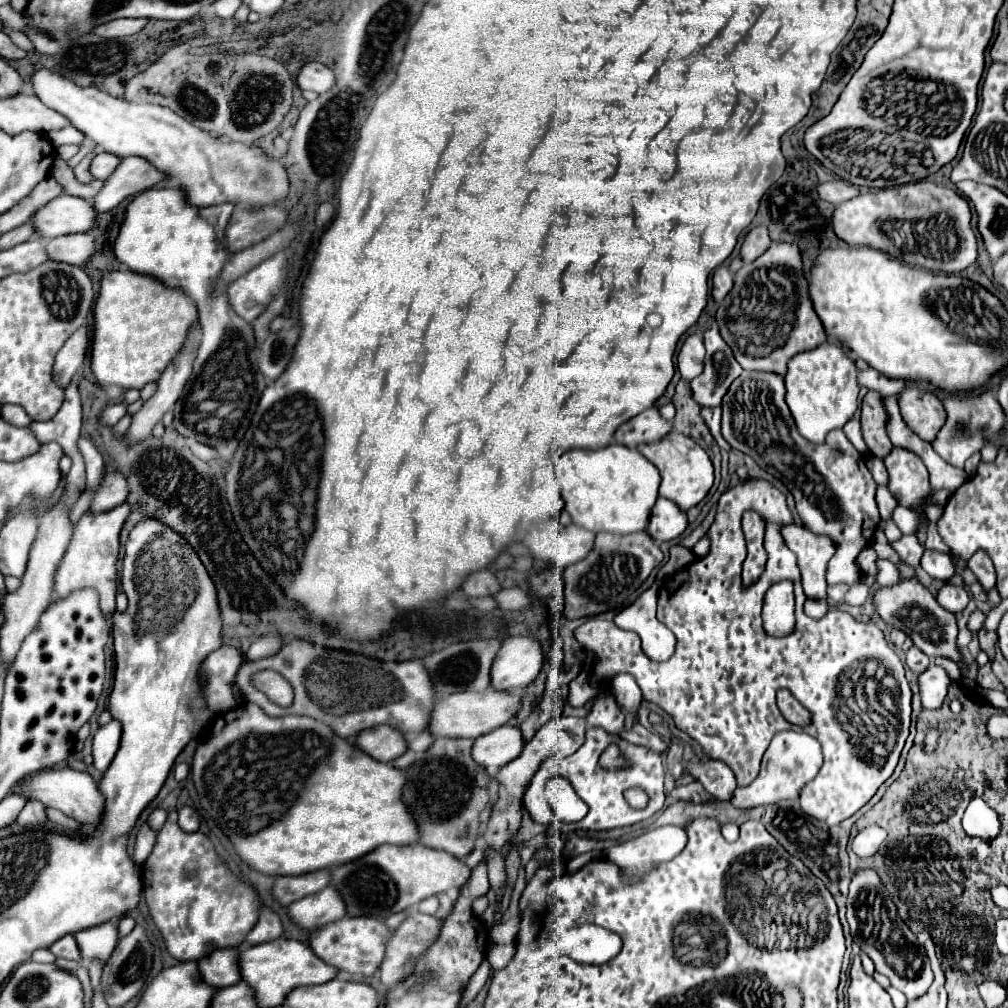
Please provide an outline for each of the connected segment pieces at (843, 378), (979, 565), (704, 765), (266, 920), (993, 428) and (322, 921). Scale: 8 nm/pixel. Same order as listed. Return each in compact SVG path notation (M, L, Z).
M825 342L813 350L801 352L789 360L789 370L785 374L785 402L795 418L797 430L803 438L815 444L823 444L827 432L843 428L857 412L857 372L855 362L837 344Z
M977 550L971 560L967 562L967 568L979 578L979 582L983 584L985 590L991 590L995 586L995 570L993 570L993 562L987 556L985 550Z
M707 760L707 762L681 762L683 768L697 778L707 792L711 792L711 796L715 796L717 800L727 800L731 798L733 790L737 788L737 780L735 774L731 772L731 768L719 760Z
M265 904L259 908L259 920L257 924L251 928L251 932L247 934L245 942L249 942L251 946L255 944L261 944L261 942L271 942L275 938L279 938L283 934L283 924L281 924L281 918L271 910L267 908Z
M979 388L979 390L969 390L969 392L959 392L959 394L947 394L943 398L945 410L947 410L947 422L933 440L935 452L949 462L951 466L963 468L965 460L969 454L975 454L983 448L985 438L1001 438L1001 430L1005 424L1005 414L995 398L995 394L989 388Z
M327 886L317 894L311 894L307 898L301 898L299 902L293 902L289 906L289 916L297 926L309 932L343 918L345 916L343 898L339 898L339 892L335 890L335 886Z

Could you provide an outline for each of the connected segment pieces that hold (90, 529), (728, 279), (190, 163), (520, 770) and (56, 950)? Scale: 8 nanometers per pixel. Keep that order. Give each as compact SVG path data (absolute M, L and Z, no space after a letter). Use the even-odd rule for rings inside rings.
M123 502L121 506L107 510L107 512L87 512L83 518L75 524L73 538L69 542L69 548L57 568L55 574L55 594L59 598L71 594L73 590L81 590L85 586L91 586L99 592L101 598L101 610L105 614L115 612L115 592L117 592L117 558L119 558L119 534L123 528L123 522L129 518L131 506L129 502Z
M723 264L723 266L719 266L717 270L715 270L715 274L713 274L713 298L715 298L715 302L721 302L723 298L725 298L725 294L727 292L731 292L731 288L733 288L733 274L729 272L729 268Z
M45 68L35 70L31 74L29 84L31 84L33 94L39 96L41 102L45 102L45 106L67 116L71 120L71 124L77 130L81 130L87 138L91 138L101 150L117 154L121 158L127 158L131 154L141 156L141 158L149 160L151 164L155 164L155 168L165 172L169 178L175 178L175 182L183 190L187 190L187 200L195 206L213 206L213 204L221 204L221 202L263 206L263 204L273 204L277 200L283 200L287 196L287 190L289 190L287 172L277 160L269 158L255 146L245 146L245 144L237 144L237 142L221 142L217 136L191 126L191 122L187 122L185 118L181 118L179 114L175 114L169 108L161 108L161 106L153 106L153 104L131 104L127 100L115 98L115 96L95 88L95 86L79 88L79 86L75 86L75 82L67 82L67 78L61 78L61 74L55 74Z
M555 718L551 722L547 722L541 730L537 730L537 734L533 736L531 742L525 744L523 752L519 758L515 758L513 762L505 764L499 774L497 774L497 782L499 782L499 800L495 802L493 806L493 812L491 812L491 818L489 818L489 824L487 824L487 830L483 834L485 842L495 848L495 850L501 850L503 844L507 844L521 828L521 808L523 808L523 794L525 794L525 788L529 786L529 780L531 776L535 774L535 770L541 766L543 760L547 760L549 756L553 756L555 752L555 746L559 746L561 750L561 744L565 740L561 740L561 732L575 732L575 750L581 746L583 742L583 736L585 736L585 730L589 730L593 726L585 726L585 718Z
M71 934L59 938L53 946L49 946L49 950L57 956L57 958L67 958L67 960L81 960L81 954L79 954L79 948L77 948L77 942Z

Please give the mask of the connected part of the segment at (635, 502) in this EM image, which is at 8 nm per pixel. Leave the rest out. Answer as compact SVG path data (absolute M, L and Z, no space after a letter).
M609 444L599 450L575 450L575 462L575 468L587 466L587 484L581 484L581 494L565 498L565 510L571 514L573 524L591 532L611 534L633 534L647 528L651 510L659 498L661 476L639 450L623 444Z

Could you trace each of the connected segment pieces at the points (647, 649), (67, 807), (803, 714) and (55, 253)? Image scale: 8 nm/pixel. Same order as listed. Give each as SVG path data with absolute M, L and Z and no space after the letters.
M653 584L647 592L643 592L629 608L621 610L614 618L615 624L623 629L636 632L641 639L641 648L645 655L657 662L665 662L671 658L671 654L675 652L675 634L671 634L671 630L667 630L667 626L663 626L657 618L655 618L655 608L657 608L658 595L660 587Z
M67 766L43 770L37 776L33 776L31 780L21 782L17 788L13 788L13 792L23 792L27 798L37 798L47 808L57 808L81 824L97 826L101 822L101 814L105 808L105 798L101 794L97 782L87 772L77 772Z
M779 690L777 692L777 706L785 720L797 726L809 726L811 724L811 712L789 692L789 690Z
M89 232L59 236L47 244L47 252L51 260L81 266L95 254L95 238Z

